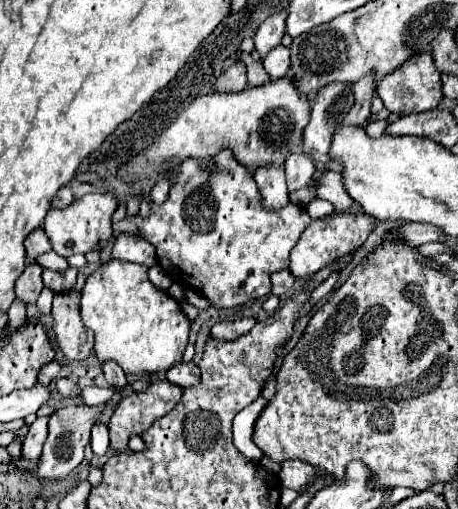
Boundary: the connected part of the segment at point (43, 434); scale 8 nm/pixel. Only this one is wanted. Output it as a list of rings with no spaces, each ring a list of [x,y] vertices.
[[[37,417],[37,421],[29,427],[27,437],[23,439],[23,451],[21,451],[23,459],[27,461],[39,459],[43,443],[47,439],[47,423],[49,423],[49,417]]]

